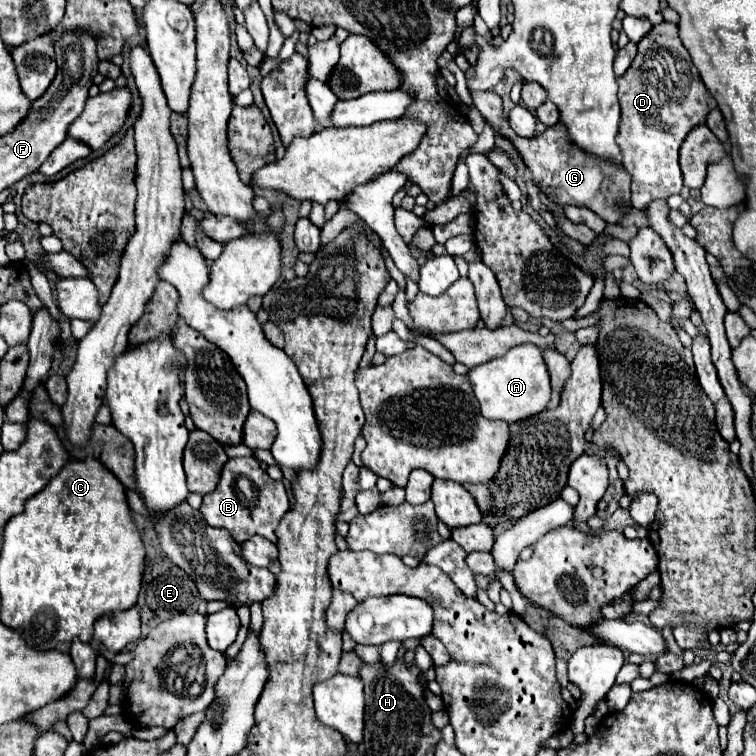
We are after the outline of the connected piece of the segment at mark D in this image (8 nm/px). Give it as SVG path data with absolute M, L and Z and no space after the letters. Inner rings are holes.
M668 22L652 28L652 32L638 44L638 56L628 72L618 78L618 86L622 120L616 142L622 148L624 168L632 176L632 206L644 210L650 200L680 194L680 144L694 126L706 122L706 116L716 106L716 100L692 64L678 36L678 26ZM674 96L684 98L674 100Z

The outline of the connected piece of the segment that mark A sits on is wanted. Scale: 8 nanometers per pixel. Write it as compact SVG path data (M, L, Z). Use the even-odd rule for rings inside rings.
M534 344L510 348L504 356L480 364L468 372L472 390L482 406L482 416L488 420L518 422L542 412L550 400L550 378L542 358L542 350Z

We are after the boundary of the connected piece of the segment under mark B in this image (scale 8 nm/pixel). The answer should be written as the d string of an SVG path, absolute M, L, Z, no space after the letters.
M254 456L230 458L222 468L222 476L216 490L206 494L200 506L204 520L214 528L226 528L238 544L242 544L254 534L260 534L266 540L276 542L276 526L288 510L290 506L284 484L272 480L266 474L266 470L260 468L260 462Z

